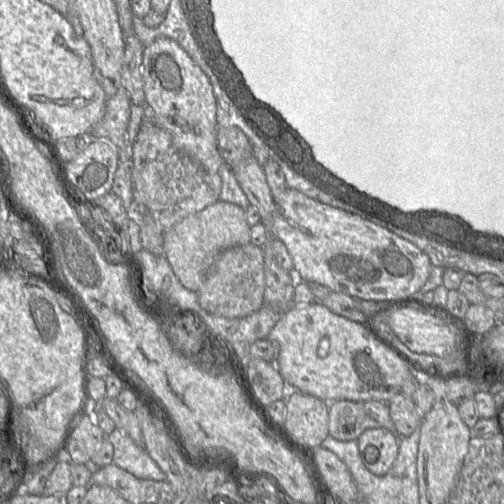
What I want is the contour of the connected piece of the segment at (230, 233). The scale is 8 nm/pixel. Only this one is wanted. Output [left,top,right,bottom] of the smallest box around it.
[164,201,250,292]

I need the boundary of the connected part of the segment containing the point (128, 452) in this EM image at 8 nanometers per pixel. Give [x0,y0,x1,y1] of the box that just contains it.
[106,428,166,480]

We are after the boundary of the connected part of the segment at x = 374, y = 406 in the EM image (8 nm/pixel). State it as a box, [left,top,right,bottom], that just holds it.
[328,400,397,440]

